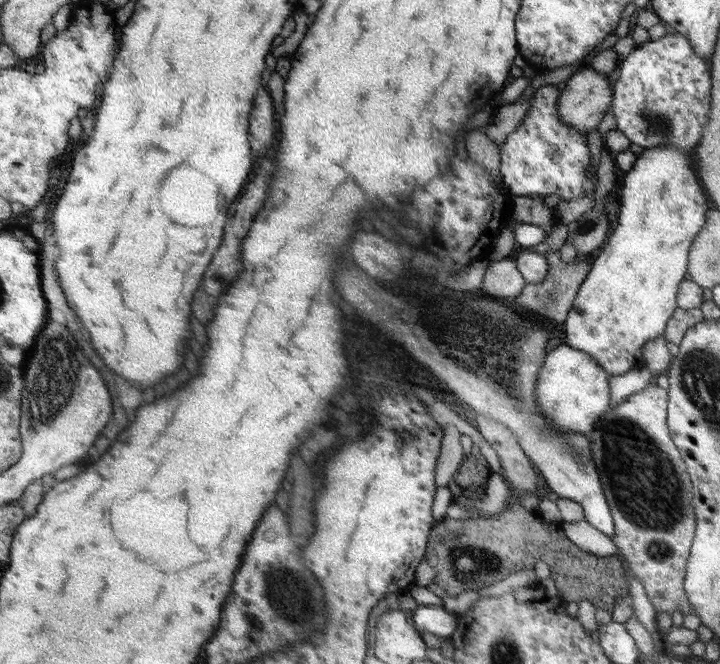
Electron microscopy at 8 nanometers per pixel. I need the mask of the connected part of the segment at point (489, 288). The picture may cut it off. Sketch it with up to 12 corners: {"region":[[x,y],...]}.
{"region":[[516,260],[489,262],[483,291],[516,298],[526,286]]}

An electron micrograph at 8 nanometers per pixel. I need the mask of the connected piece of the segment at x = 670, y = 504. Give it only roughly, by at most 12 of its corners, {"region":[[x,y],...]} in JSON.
{"region":[[649,384],[587,438],[610,537],[657,613],[694,614],[693,479]]}

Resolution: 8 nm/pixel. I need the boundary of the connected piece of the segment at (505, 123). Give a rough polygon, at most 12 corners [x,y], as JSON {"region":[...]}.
{"region":[[530,99],[502,105],[482,126],[501,149],[506,137],[522,124]]}

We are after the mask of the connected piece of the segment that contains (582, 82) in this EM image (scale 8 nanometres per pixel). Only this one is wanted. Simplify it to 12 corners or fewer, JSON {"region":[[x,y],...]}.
{"region":[[589,63],[558,97],[558,116],[580,134],[612,108],[604,74]]}

